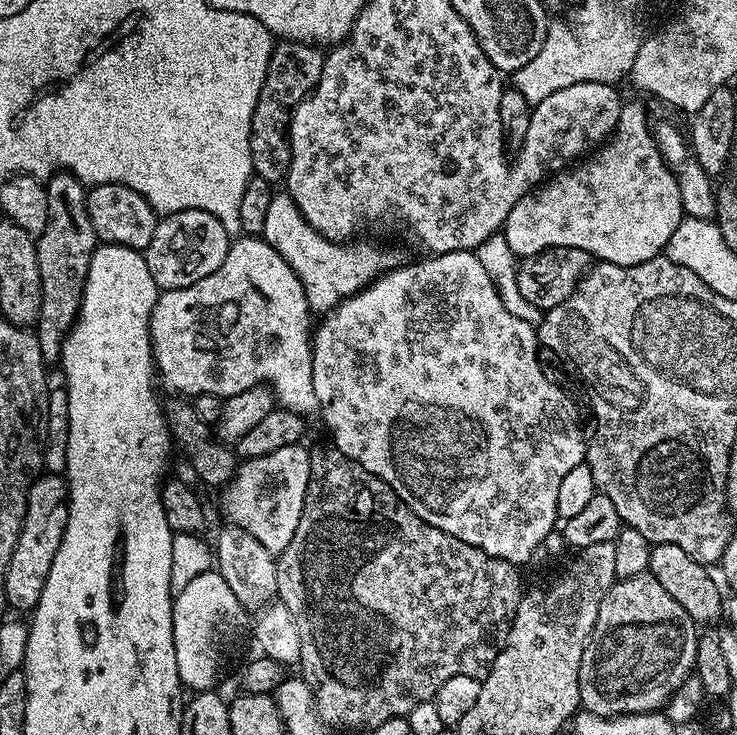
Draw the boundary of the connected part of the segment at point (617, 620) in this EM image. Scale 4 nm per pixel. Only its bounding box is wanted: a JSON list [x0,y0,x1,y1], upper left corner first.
[578,572,698,717]

